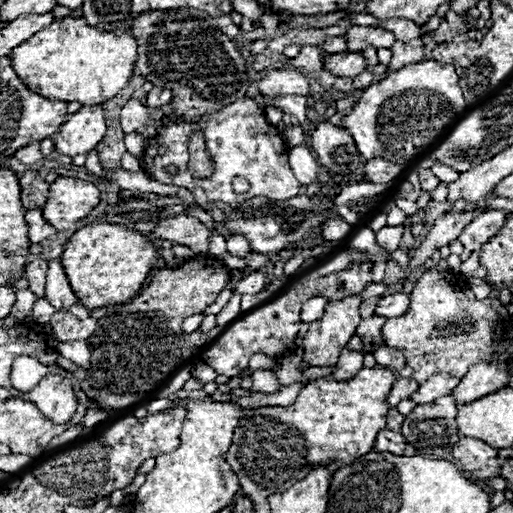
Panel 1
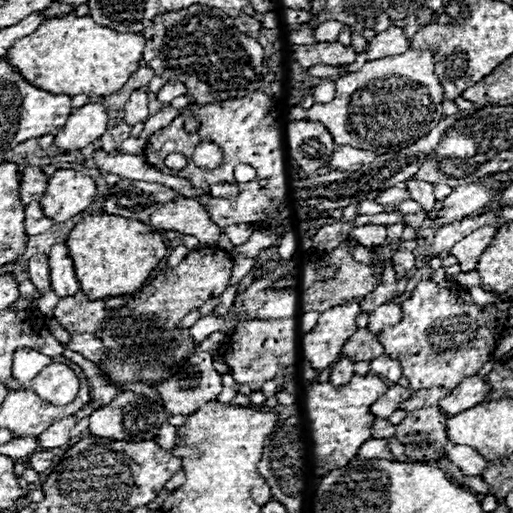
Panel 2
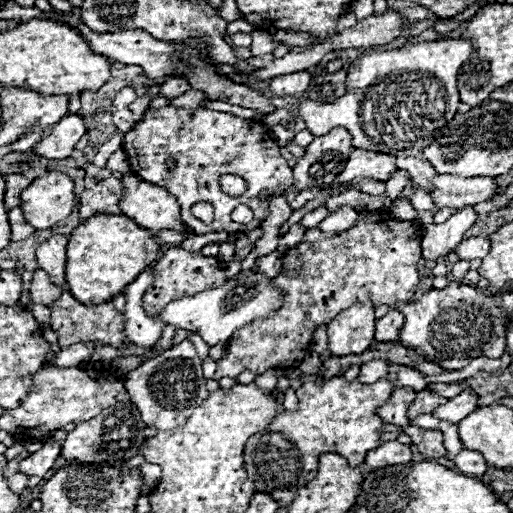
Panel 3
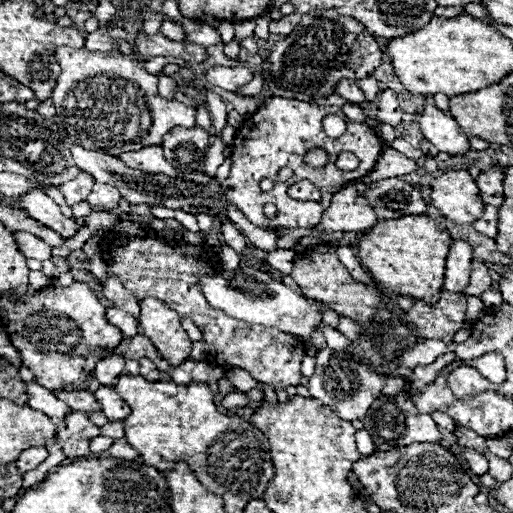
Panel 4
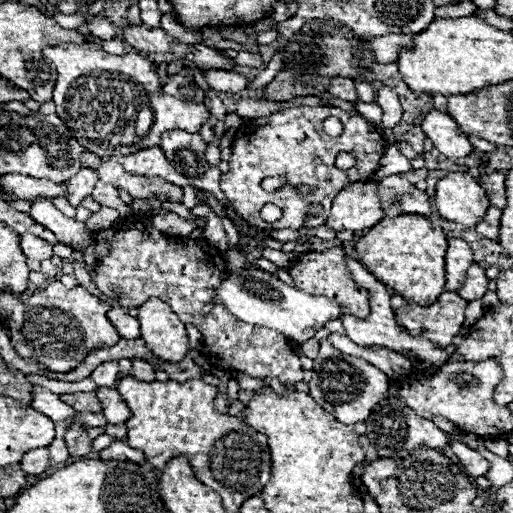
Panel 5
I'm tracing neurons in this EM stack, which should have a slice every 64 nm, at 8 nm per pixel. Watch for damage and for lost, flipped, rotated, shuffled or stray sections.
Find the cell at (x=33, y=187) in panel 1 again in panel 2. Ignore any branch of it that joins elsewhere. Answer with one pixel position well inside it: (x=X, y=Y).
(x=34, y=182)

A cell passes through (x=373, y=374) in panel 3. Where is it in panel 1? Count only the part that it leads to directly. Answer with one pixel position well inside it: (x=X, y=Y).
(x=350, y=363)

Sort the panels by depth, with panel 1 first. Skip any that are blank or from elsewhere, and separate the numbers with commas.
1, 2, 4, 5, 3

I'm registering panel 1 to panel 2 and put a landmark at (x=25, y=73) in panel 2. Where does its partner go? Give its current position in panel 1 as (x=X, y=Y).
(x=21, y=79)

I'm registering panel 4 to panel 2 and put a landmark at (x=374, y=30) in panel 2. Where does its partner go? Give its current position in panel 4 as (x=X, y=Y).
(x=121, y=29)

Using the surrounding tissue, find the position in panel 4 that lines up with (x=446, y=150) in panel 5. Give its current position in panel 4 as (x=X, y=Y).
(x=446, y=150)

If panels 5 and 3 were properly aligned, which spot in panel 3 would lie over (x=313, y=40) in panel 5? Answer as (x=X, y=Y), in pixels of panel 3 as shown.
(x=199, y=40)

